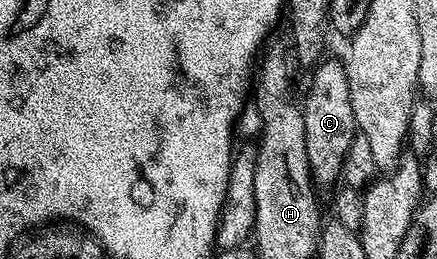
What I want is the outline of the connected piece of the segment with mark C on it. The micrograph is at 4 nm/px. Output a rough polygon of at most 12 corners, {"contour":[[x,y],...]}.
{"contour":[[321,60],[302,100],[317,186],[358,135],[345,62]]}

